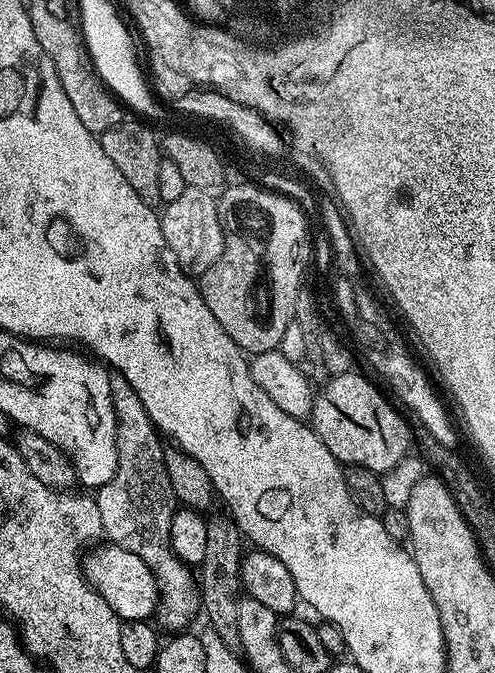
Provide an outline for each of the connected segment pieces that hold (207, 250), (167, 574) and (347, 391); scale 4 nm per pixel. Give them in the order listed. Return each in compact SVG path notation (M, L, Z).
M185 187L181 196L174 198L174 202L164 204L164 212L159 213L166 246L185 273L203 274L214 262L218 262L224 252L224 231L220 226L216 205L217 201L211 191Z
M109 375L108 394L110 397L110 416L116 419L114 421L116 429L116 469L110 480L102 485L94 496L98 506L98 514L102 514L104 536L111 543L130 550L130 554L138 554L138 558L142 558L142 562L150 569L156 583L158 599L155 601L155 623L161 629L163 629L162 627L169 628L169 633L176 634L187 629L184 627L195 618L196 612L198 616L201 611L201 589L198 587L197 577L195 575L192 577L193 569L181 560L178 553L172 549L174 497L172 483L166 474L166 466L164 465L165 445L160 444L161 433L149 415L146 406L142 406L142 398L138 398L134 386L130 386L130 382L123 375Z
M360 372L333 375L324 389L315 393L310 426L322 438L326 450L334 454L341 465L357 464L366 470L386 473L399 460L409 455L410 424L392 409L392 404Z

